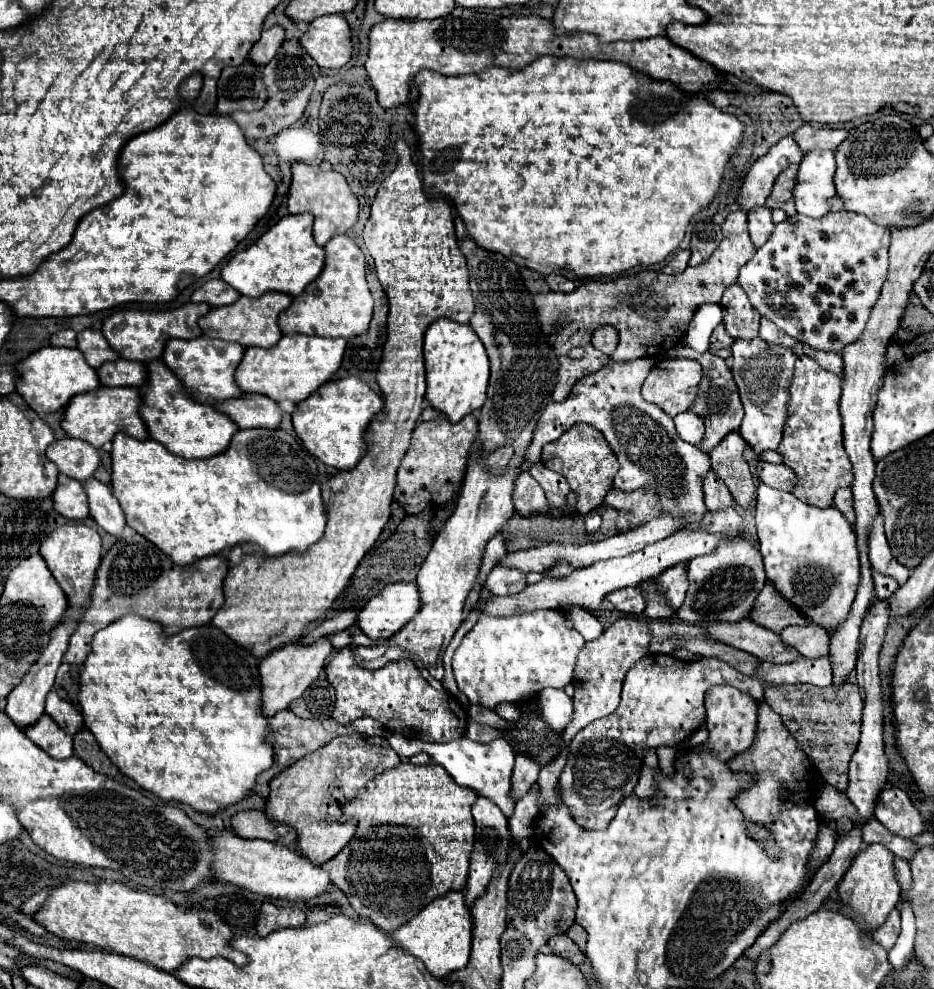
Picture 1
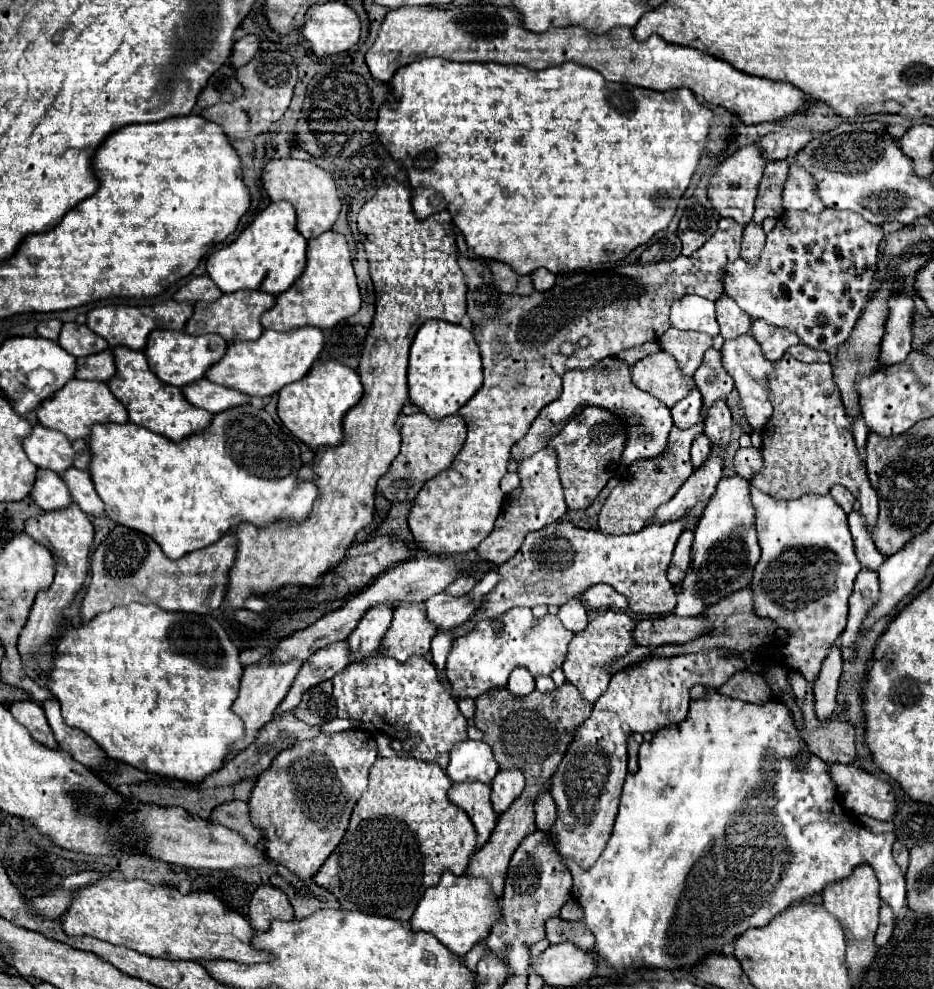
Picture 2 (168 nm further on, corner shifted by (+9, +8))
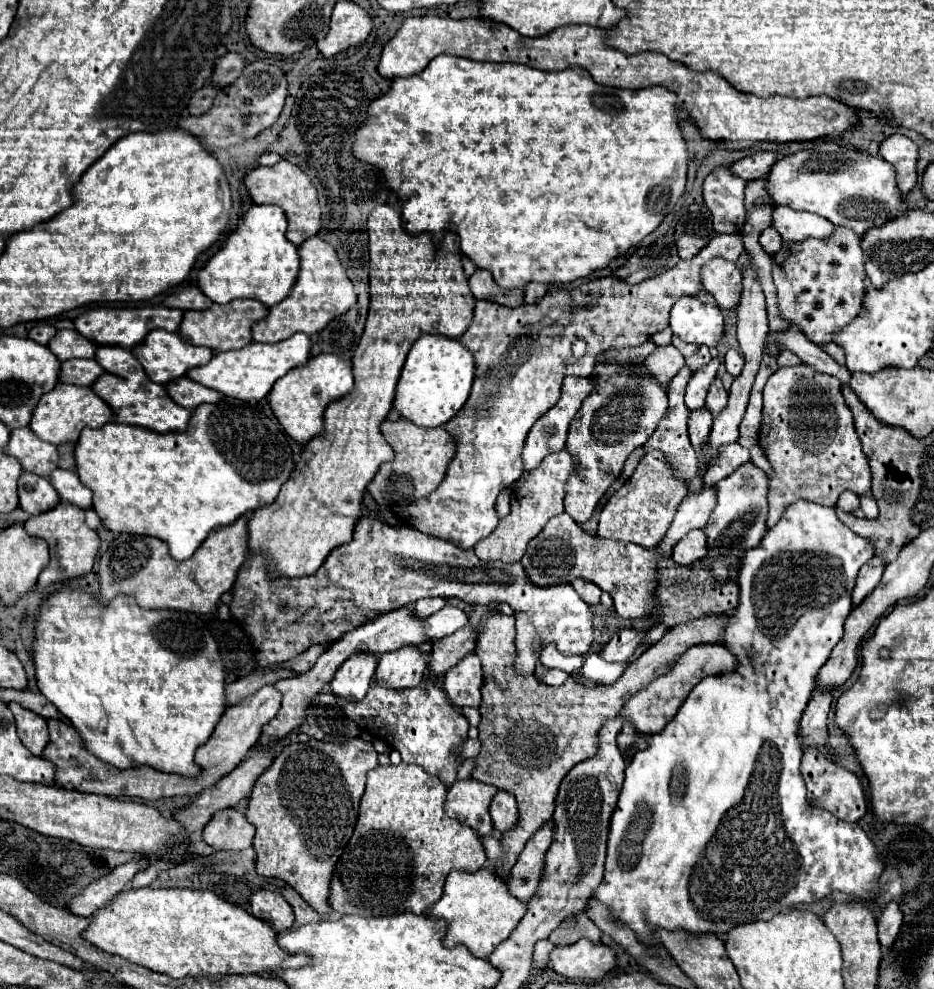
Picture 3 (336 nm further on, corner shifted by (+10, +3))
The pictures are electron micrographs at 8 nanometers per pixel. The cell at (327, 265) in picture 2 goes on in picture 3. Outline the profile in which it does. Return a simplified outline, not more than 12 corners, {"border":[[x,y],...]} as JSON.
{"border":[[330,243],[298,247],[284,301],[252,325],[252,341],[318,333],[356,303]]}

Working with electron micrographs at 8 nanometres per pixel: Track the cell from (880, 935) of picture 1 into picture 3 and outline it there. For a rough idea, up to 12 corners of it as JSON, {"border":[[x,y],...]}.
{"border":[[890,901],[878,919],[878,939],[890,947],[902,927],[902,911]]}

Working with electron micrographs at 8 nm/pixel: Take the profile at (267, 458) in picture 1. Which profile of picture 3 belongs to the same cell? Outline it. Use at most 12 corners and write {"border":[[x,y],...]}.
{"border":[[234,397],[188,427],[86,427],[74,459],[106,529],[188,559],[274,503],[278,419]]}

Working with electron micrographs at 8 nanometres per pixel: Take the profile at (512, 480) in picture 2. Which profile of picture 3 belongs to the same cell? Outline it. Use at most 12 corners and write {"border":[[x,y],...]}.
{"border":[[506,487],[498,495],[498,517],[510,513],[512,489]]}

